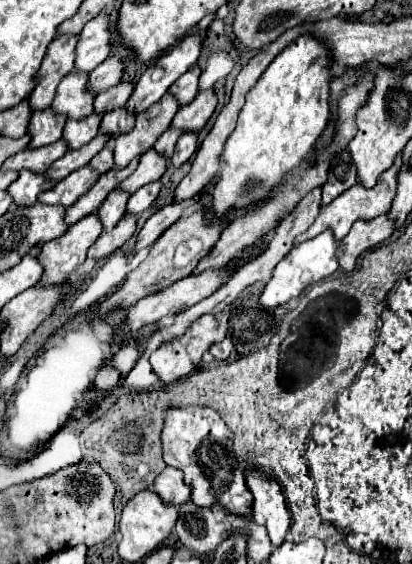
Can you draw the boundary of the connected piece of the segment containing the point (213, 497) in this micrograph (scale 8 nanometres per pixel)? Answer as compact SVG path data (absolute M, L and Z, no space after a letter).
M184 407L166 411L166 423L162 429L164 461L184 473L186 483L192 487L192 501L198 507L214 507L214 503L218 503L232 515L242 515L252 521L254 497L246 487L246 475L234 455L232 439L234 435L230 427L222 423L222 417L216 415L214 409Z

